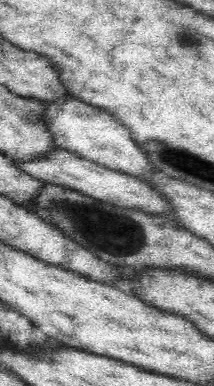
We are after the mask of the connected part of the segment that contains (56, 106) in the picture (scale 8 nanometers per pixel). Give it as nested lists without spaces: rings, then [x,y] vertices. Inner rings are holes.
[[[68,94],[52,99],[52,101],[40,102],[42,102],[43,123],[56,147],[63,147],[108,169],[137,178],[140,175],[150,175],[150,171],[154,171],[155,167],[148,163],[144,152],[130,138],[126,127],[117,123],[108,113],[100,111],[100,108],[84,103]]]

